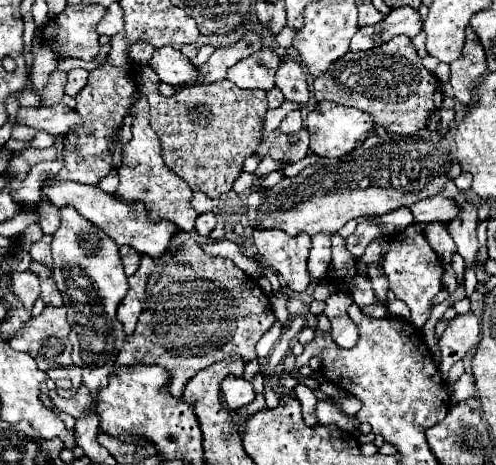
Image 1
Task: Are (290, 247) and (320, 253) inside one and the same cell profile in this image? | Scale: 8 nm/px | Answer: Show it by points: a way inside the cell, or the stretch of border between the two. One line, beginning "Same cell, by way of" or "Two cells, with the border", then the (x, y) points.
Two cells, with the border (312, 237), (312, 248), (310, 249), (308, 257), (308, 271), (311, 275), (312, 281)

